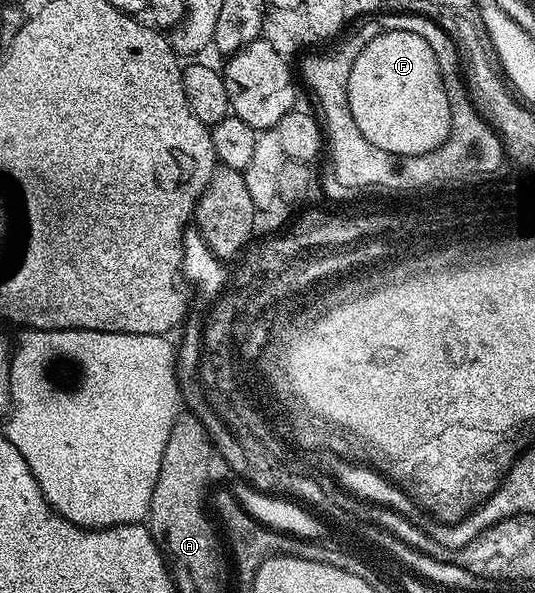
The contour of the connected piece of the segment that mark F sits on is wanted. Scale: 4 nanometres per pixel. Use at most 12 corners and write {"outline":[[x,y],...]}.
{"outline":[[386,31],[349,74],[357,128],[389,154],[433,152],[450,102],[433,48]]}

